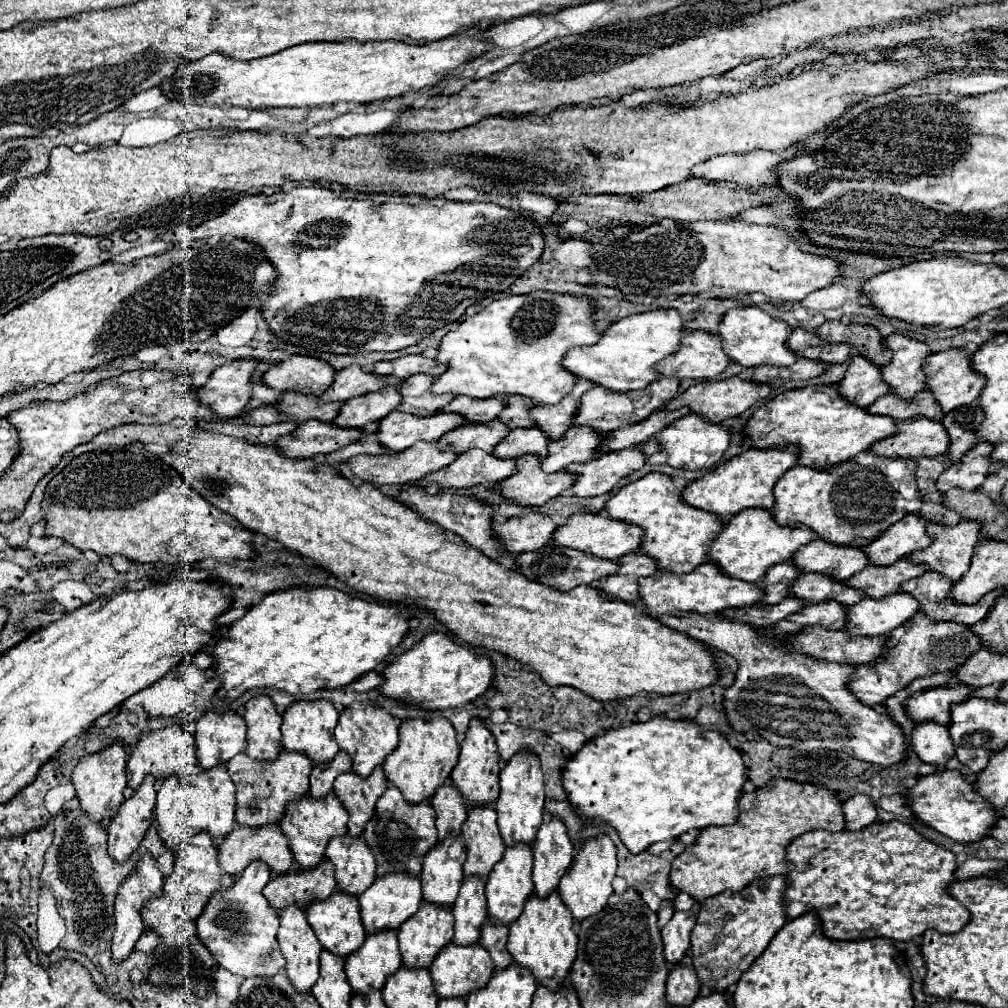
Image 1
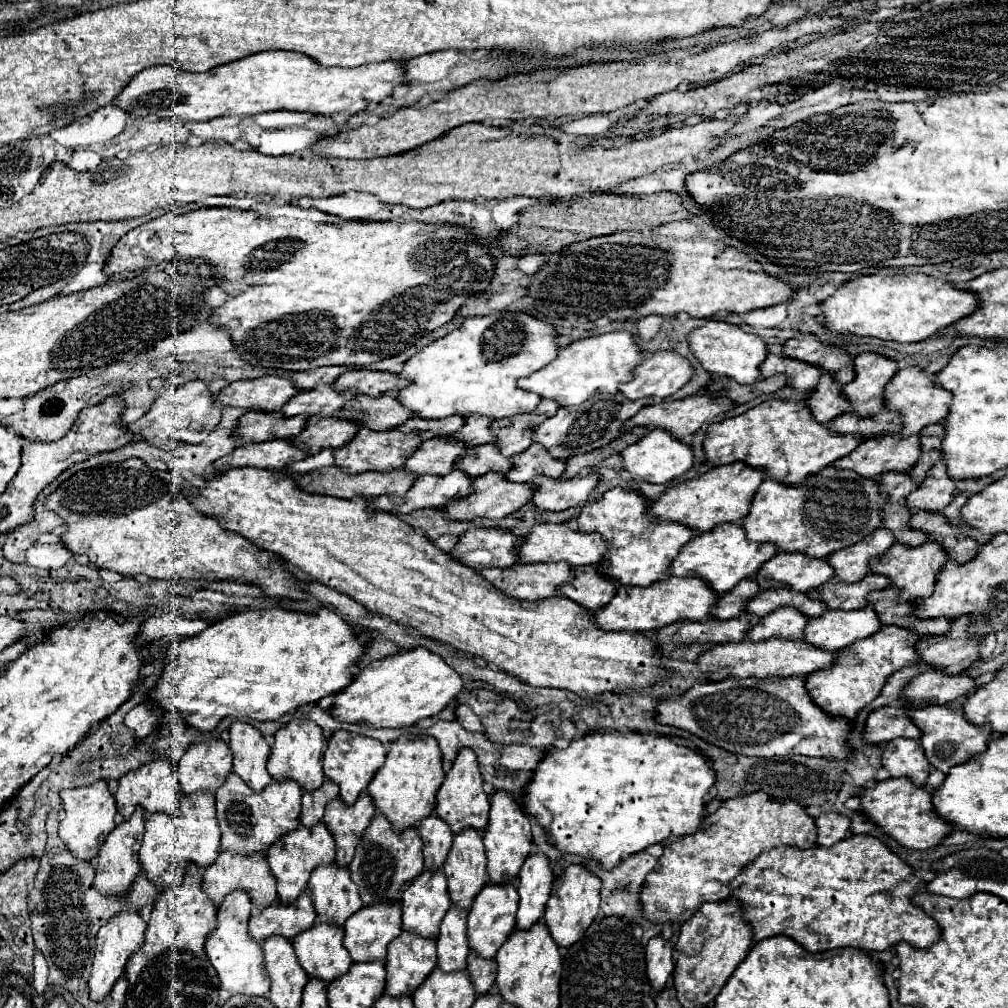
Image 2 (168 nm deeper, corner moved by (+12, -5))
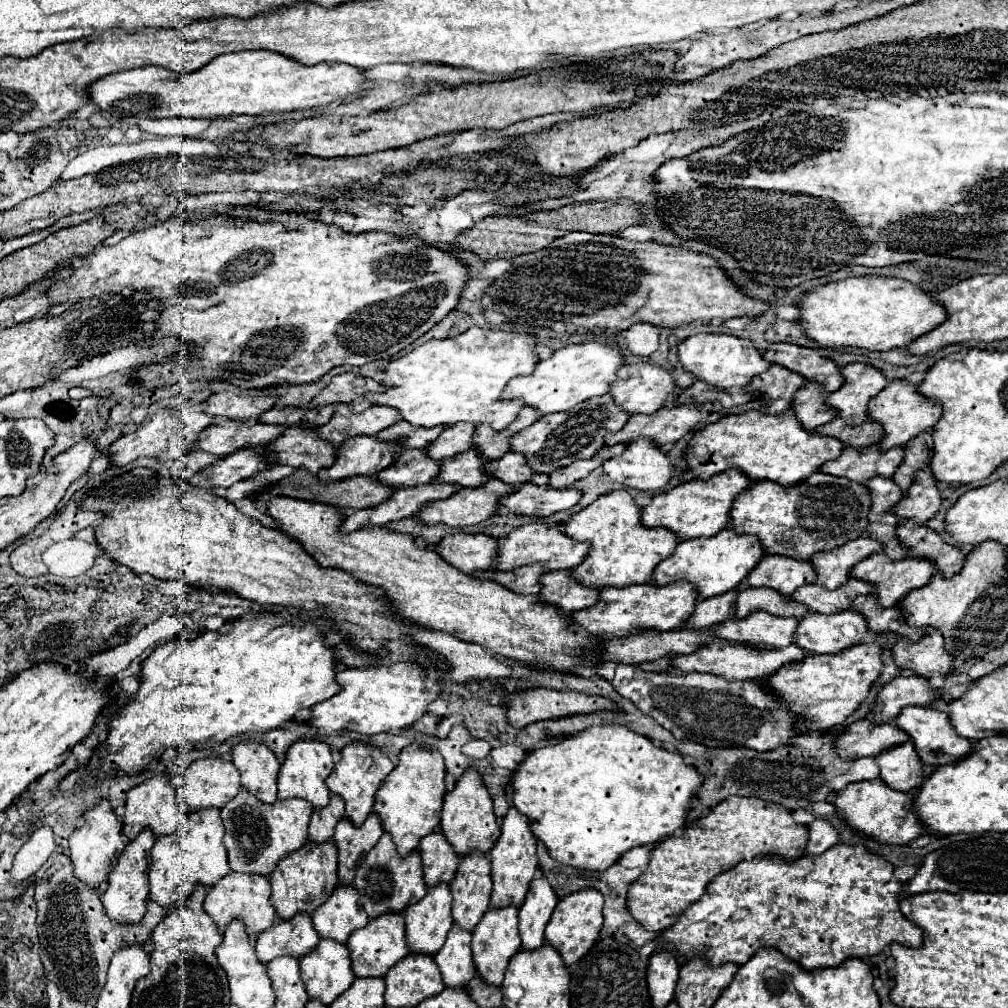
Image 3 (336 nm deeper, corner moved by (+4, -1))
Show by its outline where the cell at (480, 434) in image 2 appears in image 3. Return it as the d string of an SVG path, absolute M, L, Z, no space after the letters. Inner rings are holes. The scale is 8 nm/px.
M459 423L445 427L443 433L427 447L427 455L435 461L441 461L445 457L453 457L461 451L471 449L471 437L473 437L475 425L471 423Z

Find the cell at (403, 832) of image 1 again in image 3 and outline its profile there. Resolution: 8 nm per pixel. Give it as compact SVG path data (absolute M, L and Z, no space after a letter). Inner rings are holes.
M383 833L379 843L367 853L363 863L357 869L355 877L355 889L361 895L361 903L369 919L375 919L385 913L403 913L407 905L413 905L415 901L421 901L427 893L427 885L423 881L423 865L419 853L409 853L409 857L399 857L395 843L391 841L389 833Z

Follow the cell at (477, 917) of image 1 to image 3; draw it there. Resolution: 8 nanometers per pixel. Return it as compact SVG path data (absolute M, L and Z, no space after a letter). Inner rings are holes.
M455 925L433 961L441 971L445 987L465 987L475 977L475 965L471 959L471 933Z

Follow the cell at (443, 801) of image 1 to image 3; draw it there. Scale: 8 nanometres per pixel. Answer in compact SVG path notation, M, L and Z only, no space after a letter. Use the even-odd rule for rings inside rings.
M435 831L423 837L419 847L421 863L423 863L423 879L427 887L435 887L439 883L447 883L455 877L459 867L459 855L447 843L441 831Z

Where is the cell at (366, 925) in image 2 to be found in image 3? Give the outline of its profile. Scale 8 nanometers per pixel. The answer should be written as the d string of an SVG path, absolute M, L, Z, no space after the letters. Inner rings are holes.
M387 913L377 919L371 919L367 927L351 933L347 941L349 957L351 957L351 969L355 977L385 977L385 973L407 955L407 943L405 943L405 921L399 913Z

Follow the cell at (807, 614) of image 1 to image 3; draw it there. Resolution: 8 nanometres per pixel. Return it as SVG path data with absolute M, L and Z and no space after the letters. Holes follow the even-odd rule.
M763 611L751 613L745 619L729 619L713 629L713 635L731 643L747 643L759 649L781 649L791 645L797 619L775 617Z

